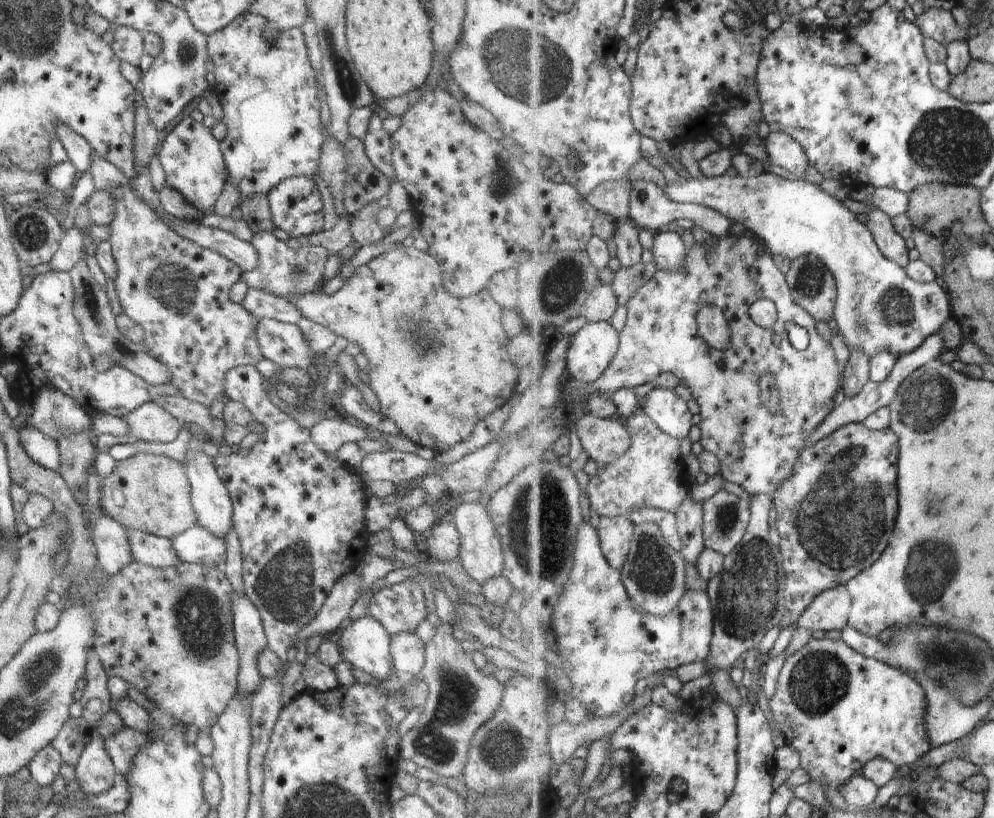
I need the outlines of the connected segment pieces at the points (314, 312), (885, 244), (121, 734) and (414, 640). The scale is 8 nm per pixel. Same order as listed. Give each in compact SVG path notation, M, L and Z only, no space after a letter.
M396 246L396 248L376 256L368 263L356 267L352 276L347 278L342 288L334 294L325 294L322 291L292 294L288 298L288 302L299 308L303 317L319 322L322 326L328 326L334 334L346 338L348 342L354 342L362 350L361 353L368 359L369 387L375 392L380 401L380 412L386 419L392 420L392 423L396 424L398 430L408 440L414 442L417 446L430 448L435 453L446 452L452 446L468 440L479 420L490 416L492 412L496 412L504 404L512 403L518 395L529 366L533 362L532 349L517 344L513 338L508 336L503 323L503 308L492 298L487 289L466 298L456 298L456 296L448 294L448 290L444 288L444 282L442 282L442 270L440 270L438 261L431 254L414 246Z
M878 206L873 208L869 218L867 224L875 233L876 242L880 245L884 256L908 268L912 262L910 261L910 248L906 240L894 228L893 218Z
M127 725L122 730L116 730L112 736L108 734L104 737L104 748L112 759L119 780L130 772L134 756L140 752L144 744L148 744L148 740L150 738L146 734Z
M400 632L390 636L392 664L404 678L420 675L425 663L425 643L414 632Z

